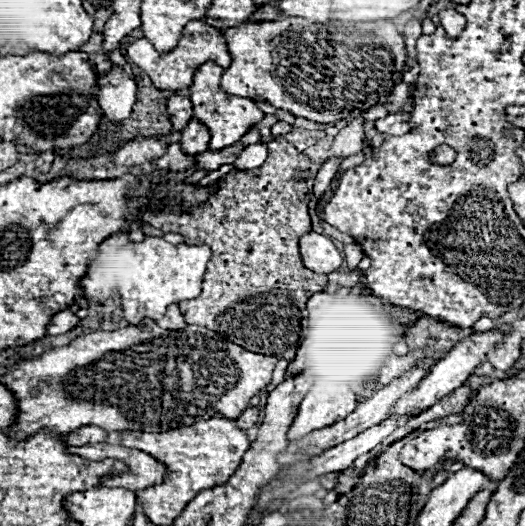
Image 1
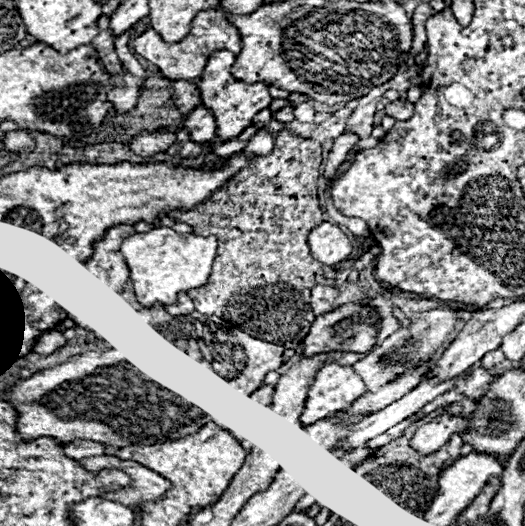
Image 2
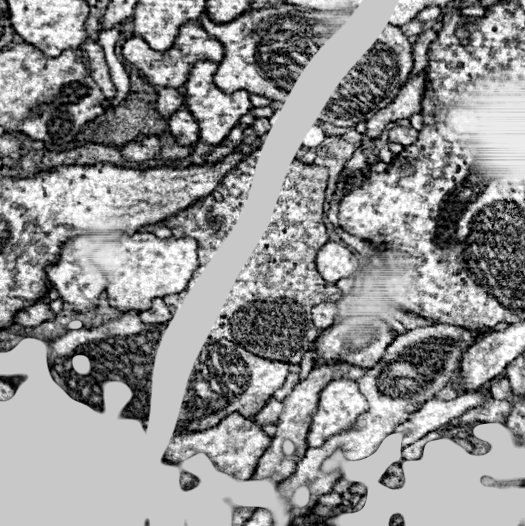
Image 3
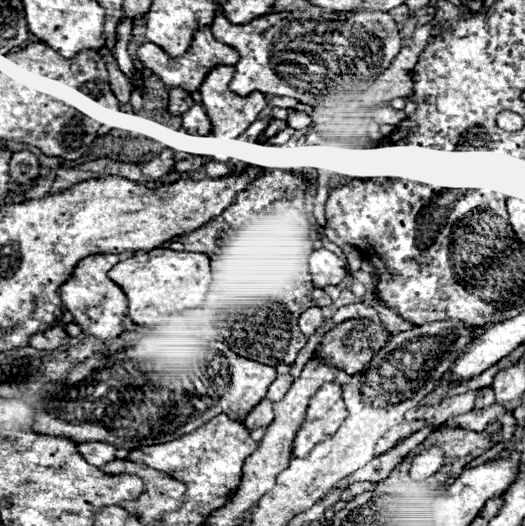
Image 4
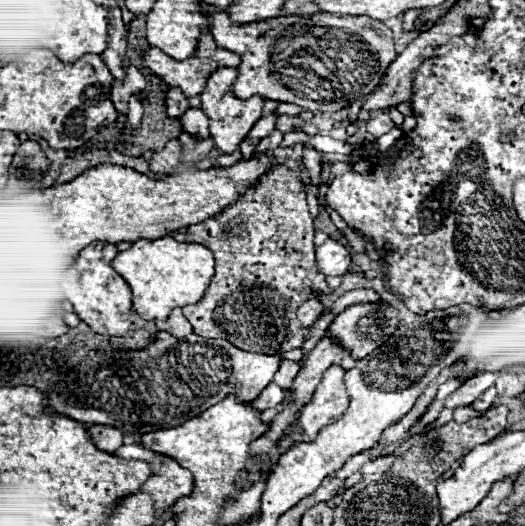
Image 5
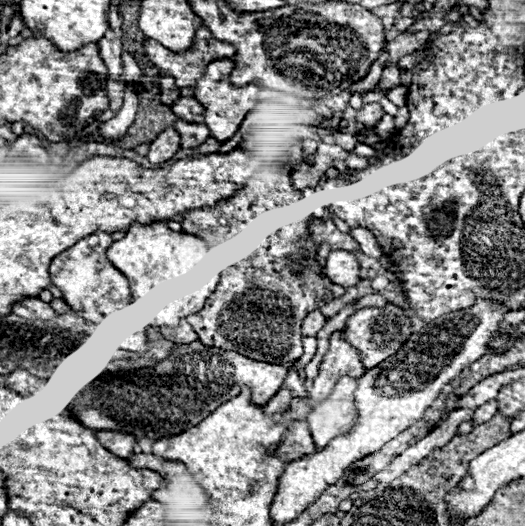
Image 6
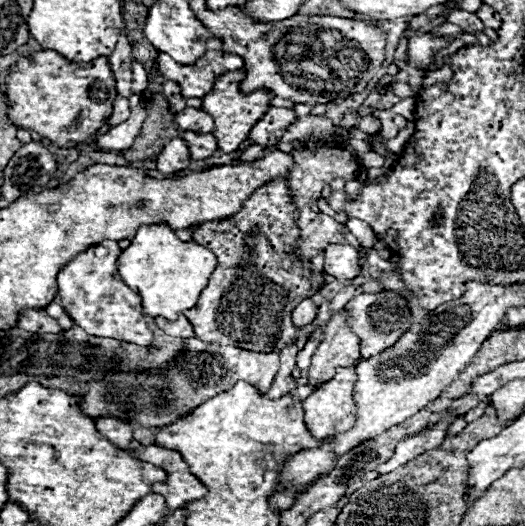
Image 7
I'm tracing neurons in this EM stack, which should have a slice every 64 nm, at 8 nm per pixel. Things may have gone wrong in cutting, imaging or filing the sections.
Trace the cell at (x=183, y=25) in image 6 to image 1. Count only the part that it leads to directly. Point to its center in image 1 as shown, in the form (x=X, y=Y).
(x=164, y=16)

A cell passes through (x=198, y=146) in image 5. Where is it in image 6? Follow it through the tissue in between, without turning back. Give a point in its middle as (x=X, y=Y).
(x=193, y=136)

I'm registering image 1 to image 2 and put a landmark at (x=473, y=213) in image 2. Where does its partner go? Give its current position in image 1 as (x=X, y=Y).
(x=464, y=229)

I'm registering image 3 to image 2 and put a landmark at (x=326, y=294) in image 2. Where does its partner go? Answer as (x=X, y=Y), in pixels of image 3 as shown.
(x=330, y=308)

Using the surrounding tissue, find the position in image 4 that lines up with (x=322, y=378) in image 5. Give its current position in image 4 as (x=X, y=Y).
(x=319, y=392)

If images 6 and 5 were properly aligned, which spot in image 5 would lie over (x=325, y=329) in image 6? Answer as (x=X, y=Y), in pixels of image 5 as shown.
(x=318, y=318)

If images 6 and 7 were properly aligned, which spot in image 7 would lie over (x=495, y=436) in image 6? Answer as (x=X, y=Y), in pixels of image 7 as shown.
(x=491, y=429)

